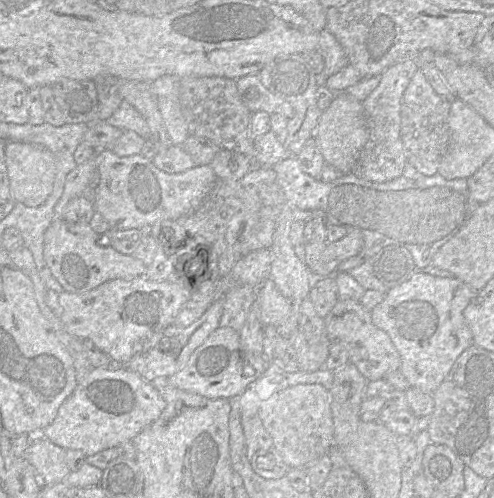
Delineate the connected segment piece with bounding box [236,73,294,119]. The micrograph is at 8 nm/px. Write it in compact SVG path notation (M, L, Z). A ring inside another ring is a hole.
M258 74L243 76L236 80L238 94L243 104L252 112L265 111L291 118L294 114L292 105L282 97L266 88Z

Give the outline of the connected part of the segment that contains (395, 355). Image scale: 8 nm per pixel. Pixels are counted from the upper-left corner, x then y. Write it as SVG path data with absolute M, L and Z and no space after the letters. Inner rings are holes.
M339 299L326 316L325 325L329 340L344 347L350 362L367 382L385 379L390 372L400 369L400 356L389 335L373 324L371 312L361 302Z

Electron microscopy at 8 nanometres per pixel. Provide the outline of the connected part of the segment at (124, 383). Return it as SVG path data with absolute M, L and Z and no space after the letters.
M113 365L111 367L93 367L89 374L83 379L79 380L73 393L62 403L54 420L42 430L43 436L49 439L52 443L64 449L77 449L84 452L86 456L96 454L107 448L117 447L118 445L132 441L132 439L139 434L144 428L159 418L165 408L164 397L156 385L143 379L137 372L134 372L126 367Z

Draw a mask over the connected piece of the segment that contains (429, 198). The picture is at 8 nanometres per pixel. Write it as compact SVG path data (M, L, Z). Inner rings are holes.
M288 155L273 166L276 183L294 207L321 213L327 225L358 232L364 240L361 251L343 261L338 271L364 263L387 246L407 249L419 269L429 266L436 252L470 219L477 204L470 196L467 180L447 180L438 172L433 176L419 173L406 162L402 174L387 182L372 182L355 174L341 174L332 182L316 180L305 173L296 156Z

